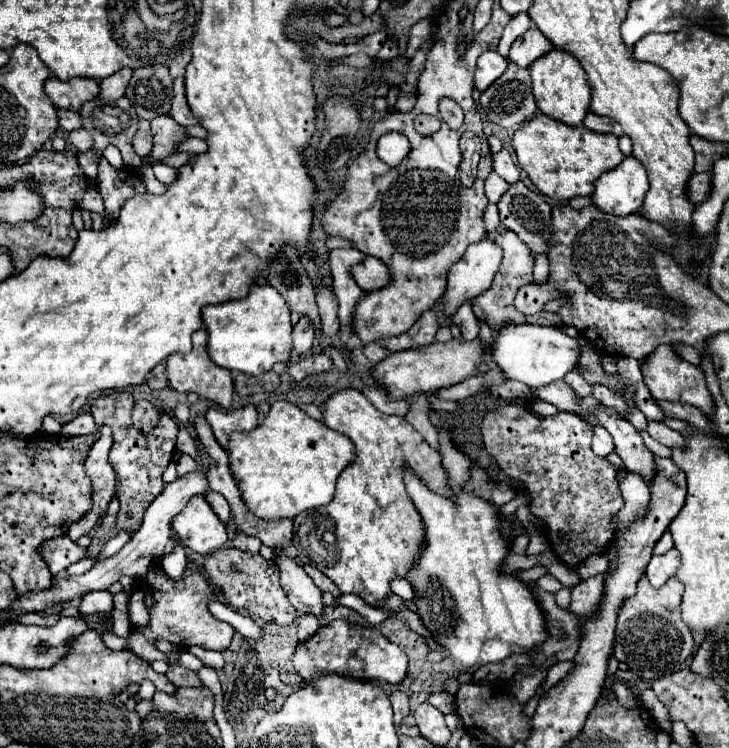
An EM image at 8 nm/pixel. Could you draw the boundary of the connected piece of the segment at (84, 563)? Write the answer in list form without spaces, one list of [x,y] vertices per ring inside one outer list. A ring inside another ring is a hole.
[[[80,559],[80,561],[72,563],[72,565],[66,569],[66,573],[68,573],[68,575],[82,575],[82,573],[86,573],[96,561],[98,561],[98,559]]]

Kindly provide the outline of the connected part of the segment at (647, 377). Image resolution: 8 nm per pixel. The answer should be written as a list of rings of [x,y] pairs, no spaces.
[[[658,345],[644,361],[642,361],[642,375],[644,383],[654,395],[654,399],[668,399],[668,401],[682,401],[698,407],[702,413],[712,413],[712,397],[706,387],[706,379],[702,375],[702,369],[680,359],[670,345]]]

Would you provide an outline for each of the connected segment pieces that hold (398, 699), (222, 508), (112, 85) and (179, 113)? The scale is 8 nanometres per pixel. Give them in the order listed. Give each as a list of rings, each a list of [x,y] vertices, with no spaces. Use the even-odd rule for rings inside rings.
[[[396,691],[390,695],[390,701],[392,701],[392,709],[394,709],[394,727],[398,731],[400,721],[408,715],[408,697],[402,691]]]
[[[210,491],[210,493],[206,495],[206,501],[212,505],[214,513],[220,517],[222,523],[228,523],[228,521],[230,521],[230,505],[228,505],[228,501],[226,501],[220,493]]]
[[[124,67],[120,71],[116,71],[114,75],[106,77],[100,81],[100,99],[106,101],[106,103],[112,103],[116,99],[120,99],[128,87],[128,81],[132,77],[132,69],[130,67]]]
[[[176,77],[174,79],[174,97],[172,97],[172,109],[170,109],[170,117],[182,125],[196,125],[198,119],[192,115],[188,101],[186,101],[186,89],[184,89],[184,77]]]

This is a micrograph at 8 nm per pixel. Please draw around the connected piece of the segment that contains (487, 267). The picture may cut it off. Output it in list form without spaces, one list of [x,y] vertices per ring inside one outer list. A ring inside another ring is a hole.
[[[488,239],[468,247],[466,255],[448,271],[448,287],[442,307],[446,317],[452,317],[462,303],[482,295],[492,285],[500,259],[502,251]]]

